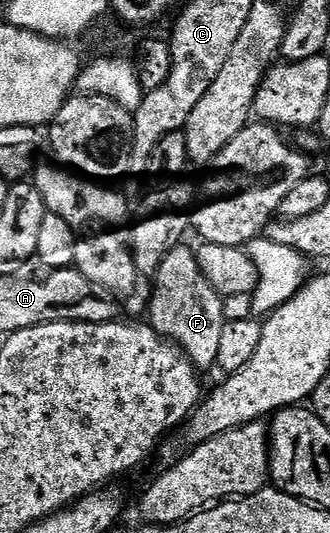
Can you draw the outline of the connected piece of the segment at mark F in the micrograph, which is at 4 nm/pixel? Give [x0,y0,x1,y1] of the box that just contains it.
[148,244,226,372]

